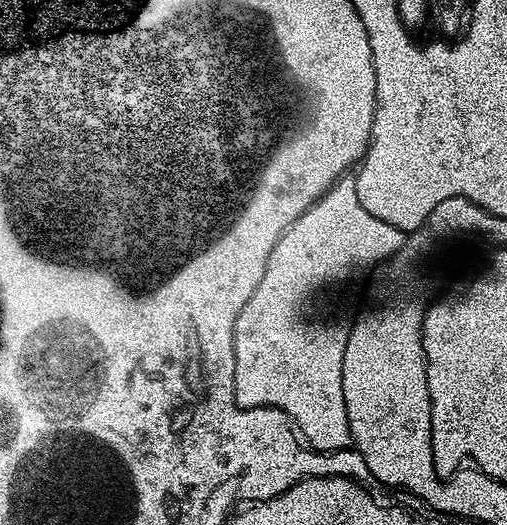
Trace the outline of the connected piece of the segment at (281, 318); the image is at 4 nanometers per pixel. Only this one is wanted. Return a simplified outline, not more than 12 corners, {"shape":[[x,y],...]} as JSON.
{"shape":[[341,175],[289,223],[232,325],[241,409],[353,447],[352,283],[405,232]]}

